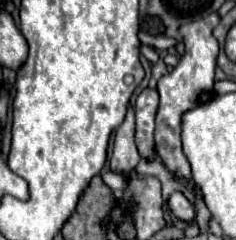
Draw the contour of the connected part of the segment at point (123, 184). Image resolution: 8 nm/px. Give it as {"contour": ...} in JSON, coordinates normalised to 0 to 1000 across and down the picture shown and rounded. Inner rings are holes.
{"contour":[[[458,713],[432,725],[432,746],[475,788],[496,829],[513,829],[525,796],[547,779],[542,746],[508,721]]]}

